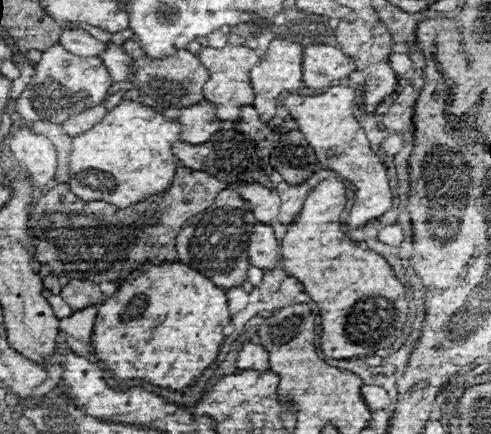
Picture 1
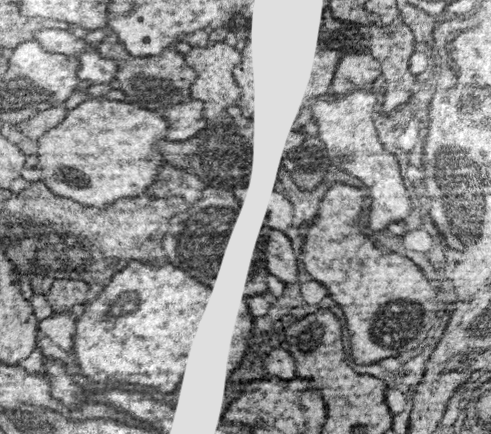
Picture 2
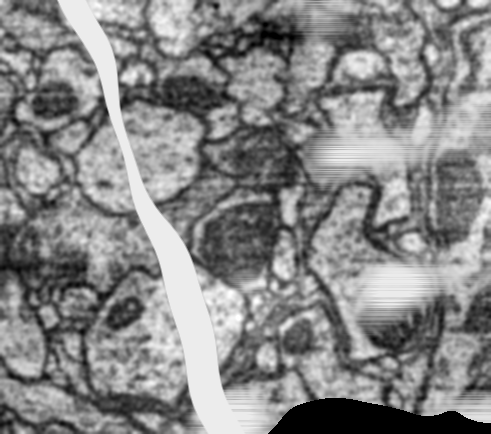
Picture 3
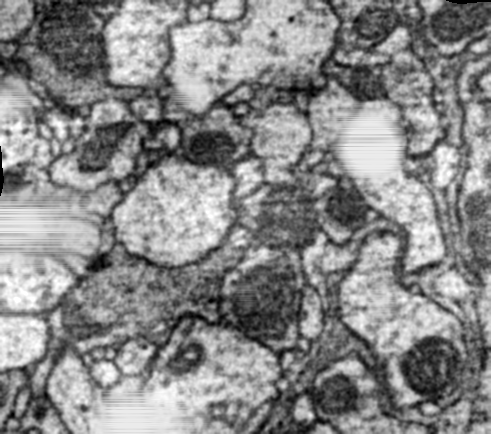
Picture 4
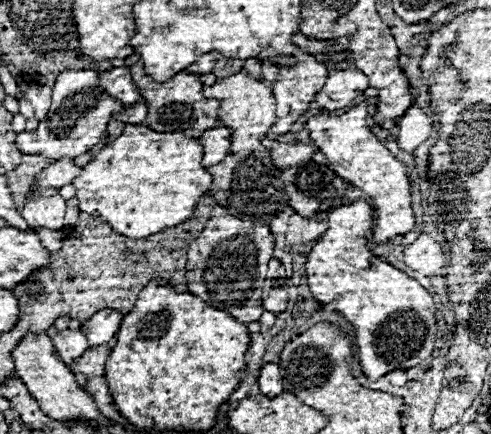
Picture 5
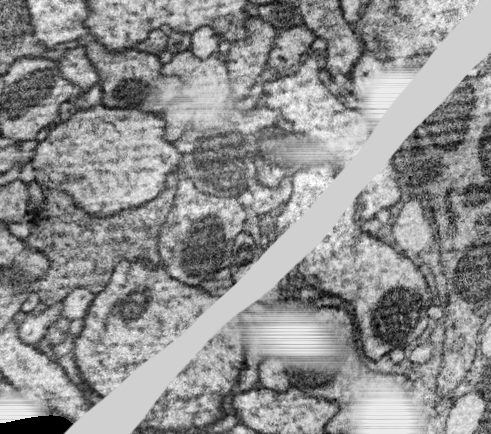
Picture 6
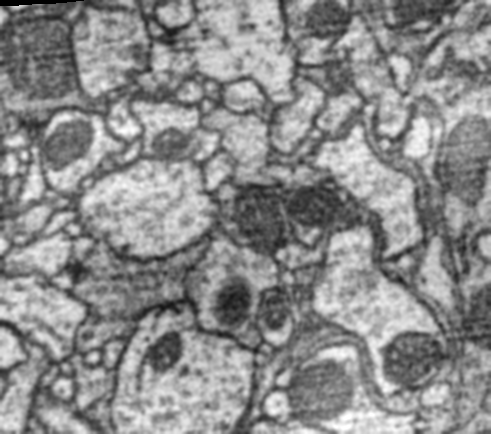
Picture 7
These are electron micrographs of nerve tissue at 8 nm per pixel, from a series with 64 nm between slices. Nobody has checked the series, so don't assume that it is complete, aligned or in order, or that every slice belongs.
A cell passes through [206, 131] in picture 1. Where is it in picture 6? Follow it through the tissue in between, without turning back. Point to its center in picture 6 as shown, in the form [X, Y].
[178, 116]

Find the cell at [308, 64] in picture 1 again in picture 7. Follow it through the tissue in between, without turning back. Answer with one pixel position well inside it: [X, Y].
[340, 107]

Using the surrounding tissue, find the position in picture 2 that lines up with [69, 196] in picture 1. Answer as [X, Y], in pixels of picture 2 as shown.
[38, 194]

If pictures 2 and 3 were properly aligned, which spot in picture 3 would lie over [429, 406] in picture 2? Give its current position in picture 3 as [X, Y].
[430, 407]

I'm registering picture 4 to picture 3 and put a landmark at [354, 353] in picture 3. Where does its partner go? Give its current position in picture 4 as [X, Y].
[389, 401]

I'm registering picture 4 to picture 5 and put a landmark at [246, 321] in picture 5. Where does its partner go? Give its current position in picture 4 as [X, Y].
[282, 350]

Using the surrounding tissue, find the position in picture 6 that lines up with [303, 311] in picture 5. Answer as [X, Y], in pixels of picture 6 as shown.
[296, 299]

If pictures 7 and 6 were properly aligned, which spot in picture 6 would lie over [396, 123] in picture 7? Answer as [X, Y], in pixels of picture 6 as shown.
[350, 56]

